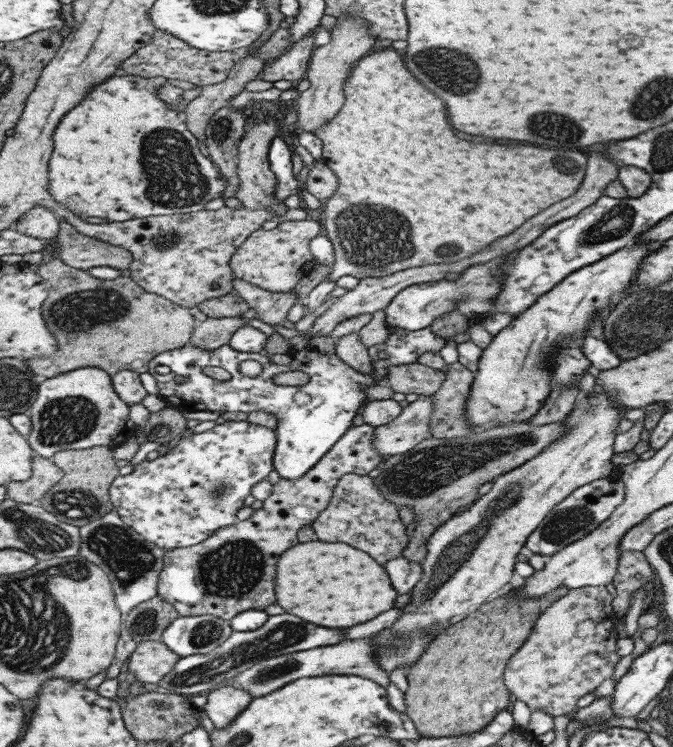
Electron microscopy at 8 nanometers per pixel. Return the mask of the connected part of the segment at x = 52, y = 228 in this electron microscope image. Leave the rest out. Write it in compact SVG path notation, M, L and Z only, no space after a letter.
M35 205L11 223L9 229L33 238L53 239L58 232L58 223L55 214L43 205Z

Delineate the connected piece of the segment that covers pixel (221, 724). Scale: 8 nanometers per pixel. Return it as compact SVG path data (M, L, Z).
M222 684L215 690L205 694L206 703L203 706L207 718L215 729L225 730L233 722L233 718L245 710L251 696L243 690L237 690L230 684Z

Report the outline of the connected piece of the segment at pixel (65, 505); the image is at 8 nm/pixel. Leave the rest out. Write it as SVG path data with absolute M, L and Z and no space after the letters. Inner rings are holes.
M96 446L84 450L55 451L51 460L63 471L63 476L55 486L51 486L39 498L37 504L45 508L45 511L61 521L72 521L74 524L83 526L84 522L91 522L112 510L107 497L108 486L113 479L117 478L120 471L115 465L116 460L113 458L112 448Z

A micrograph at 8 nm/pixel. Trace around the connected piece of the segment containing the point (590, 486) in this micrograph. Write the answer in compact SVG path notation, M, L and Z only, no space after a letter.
M608 477L592 480L570 492L567 497L555 504L541 522L528 534L524 542L524 552L530 552L539 556L549 557L558 550L587 536L589 532L599 526L603 520L609 518L609 514L623 502L624 488L621 479L609 479Z

